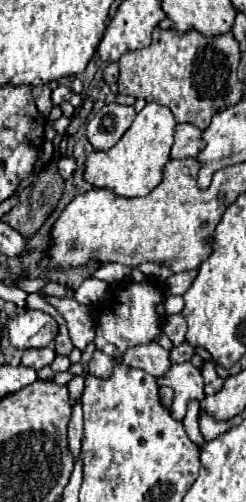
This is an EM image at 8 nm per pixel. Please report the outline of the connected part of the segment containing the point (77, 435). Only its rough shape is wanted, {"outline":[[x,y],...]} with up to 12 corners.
{"outline":[[81,403],[72,407],[69,449],[79,459],[83,441]]}

